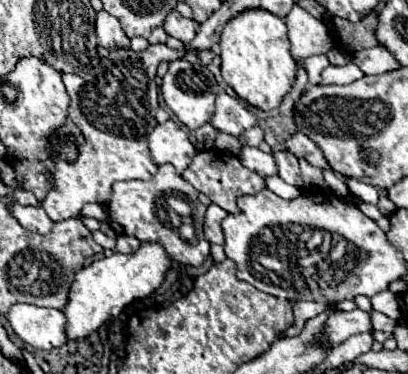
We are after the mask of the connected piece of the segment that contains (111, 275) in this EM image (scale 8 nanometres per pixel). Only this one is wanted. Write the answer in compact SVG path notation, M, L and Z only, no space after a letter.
M144 243L136 253L128 255L112 253L78 271L74 283L70 285L68 303L62 309L62 313L66 315L66 339L68 341L86 339L102 323L118 317L126 305L130 305L136 299L148 297L154 289L160 287L168 267L170 259L166 251L156 243Z

